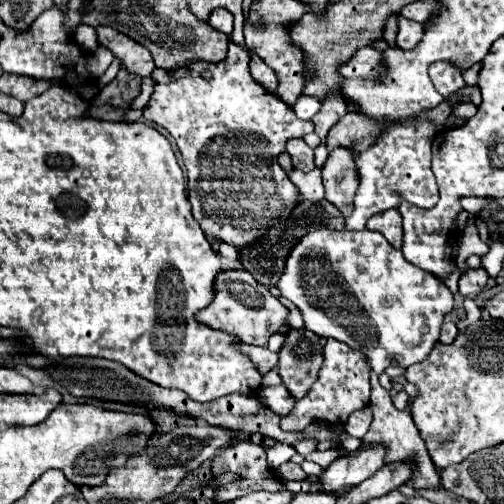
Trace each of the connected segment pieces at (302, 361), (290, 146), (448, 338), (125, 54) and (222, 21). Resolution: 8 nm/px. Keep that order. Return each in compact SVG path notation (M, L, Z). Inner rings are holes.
M290 328L278 352L278 374L288 392L300 400L308 394L318 378L324 362L324 344L328 338L310 332L308 328Z
M302 138L288 140L286 152L292 156L292 164L296 170L308 172L314 168L314 148L310 148Z
M450 320L450 322L444 322L442 328L440 328L440 342L448 344L456 338L456 332L458 332L458 322L460 320Z
M100 26L96 30L96 34L98 34L98 42L102 46L110 48L114 52L114 56L118 56L130 72L136 72L140 76L150 76L152 70L156 68L152 54L142 44L124 36L122 32L118 32L110 26Z
M216 8L216 10L212 10L212 16L208 18L208 24L210 24L210 26L214 26L216 30L226 32L226 34L232 32L232 22L234 22L232 12L228 12L226 8Z

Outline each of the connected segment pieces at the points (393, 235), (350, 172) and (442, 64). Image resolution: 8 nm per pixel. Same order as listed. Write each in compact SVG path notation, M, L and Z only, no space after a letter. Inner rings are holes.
M392 208L392 210L386 210L386 212L372 216L372 220L368 220L366 228L384 234L384 238L390 244L394 244L394 248L402 246L402 216L398 210Z
M332 148L322 166L322 180L326 188L326 200L332 202L344 216L350 216L360 182L354 148Z
M437 61L430 64L428 74L432 78L434 88L442 96L448 96L448 94L452 94L452 92L456 92L456 90L460 90L460 88L466 86L466 82L464 82L462 74L458 72L458 68L452 66L452 64L448 64L446 61Z

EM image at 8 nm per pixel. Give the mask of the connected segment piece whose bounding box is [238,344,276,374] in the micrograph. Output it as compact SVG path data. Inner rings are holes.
M238 344L238 350L246 356L250 356L250 360L258 366L258 370L262 374L266 374L268 370L276 368L276 354L270 352L266 346L250 346L250 344Z

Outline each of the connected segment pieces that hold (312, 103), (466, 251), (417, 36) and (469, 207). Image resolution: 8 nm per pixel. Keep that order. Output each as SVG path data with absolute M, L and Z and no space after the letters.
M300 96L300 100L294 104L294 112L302 120L310 120L320 110L320 102L310 96Z
M469 227L463 231L463 235L458 238L458 255L456 263L460 269L461 275L466 272L466 259L470 255L478 255L482 257L489 251L486 243L481 243L476 227Z
M398 16L396 44L402 50L414 50L420 44L424 32L426 32L426 24L424 22L414 22L414 20L408 20L404 16Z
M464 197L460 199L463 209L468 211L472 215L478 214L484 209L484 206L488 205L488 200L478 197Z

